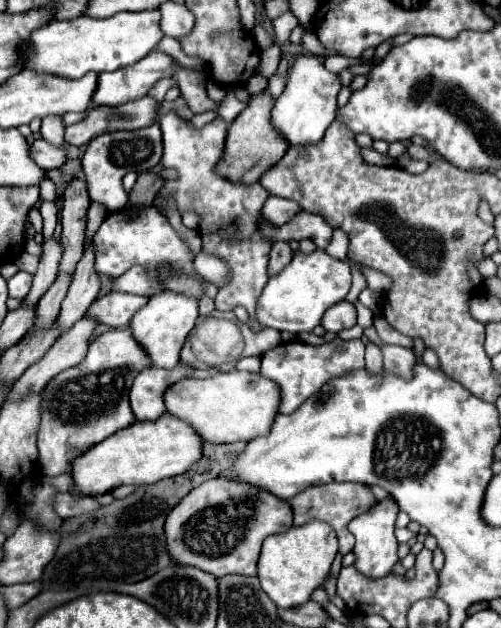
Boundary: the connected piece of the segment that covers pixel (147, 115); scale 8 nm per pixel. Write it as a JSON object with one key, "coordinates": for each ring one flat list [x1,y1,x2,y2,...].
{"coordinates":[[141,97,119,107,89,109,87,119,83,119,81,123,69,125,65,129,65,143,81,147,101,133,111,133,121,129,133,131,133,129,149,127,155,123,157,109,159,109,159,103,153,101,151,97]]}

